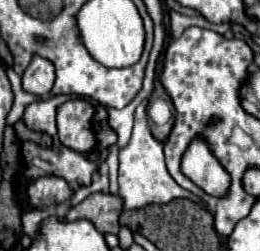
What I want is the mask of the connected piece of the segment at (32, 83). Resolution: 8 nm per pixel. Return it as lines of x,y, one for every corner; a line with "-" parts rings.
36,54
22,76
22,86
26,92
32,92
32,94
46,98
54,86
54,78
56,78
54,64

